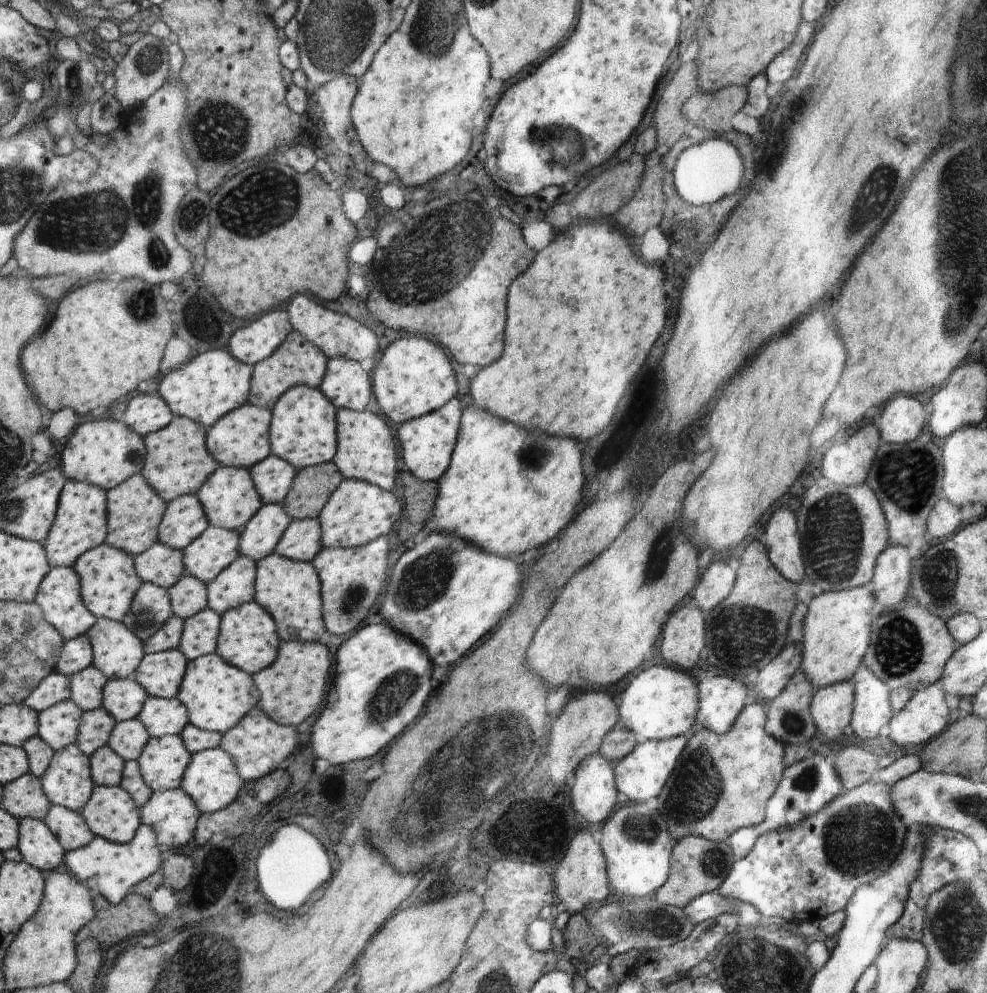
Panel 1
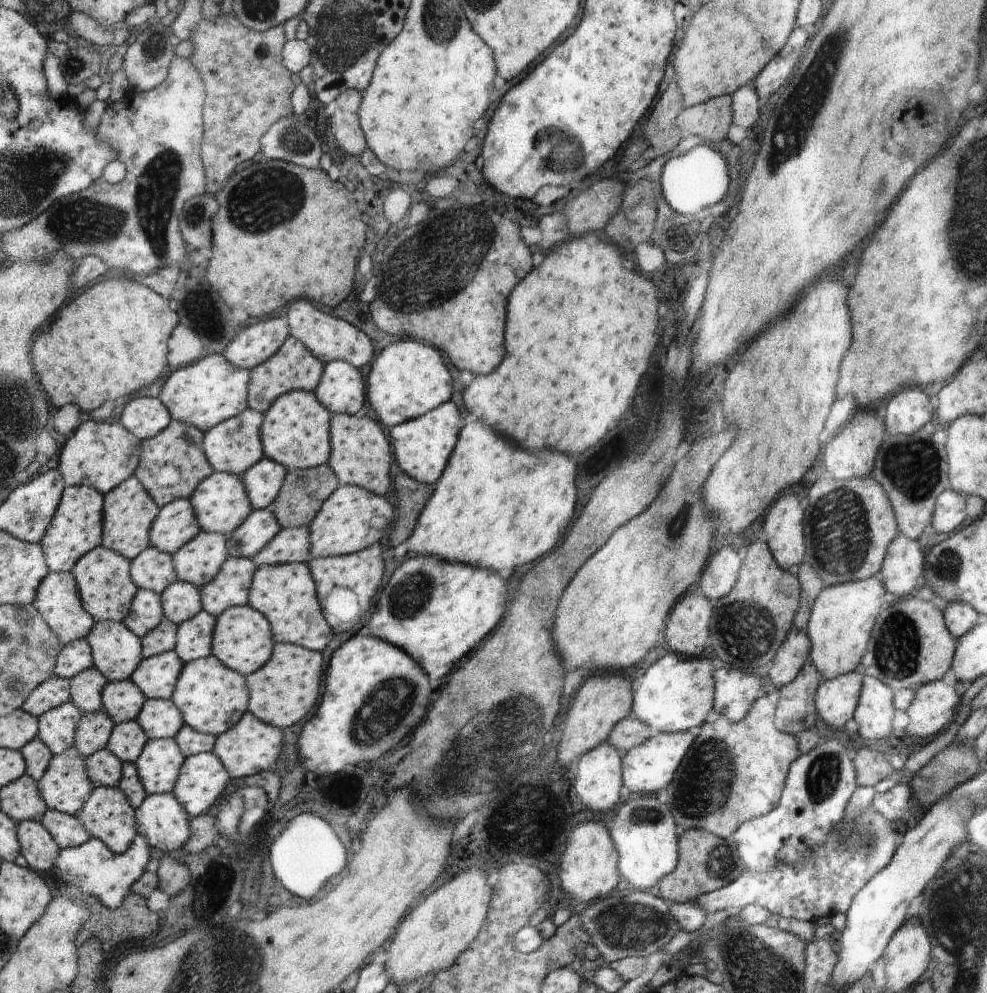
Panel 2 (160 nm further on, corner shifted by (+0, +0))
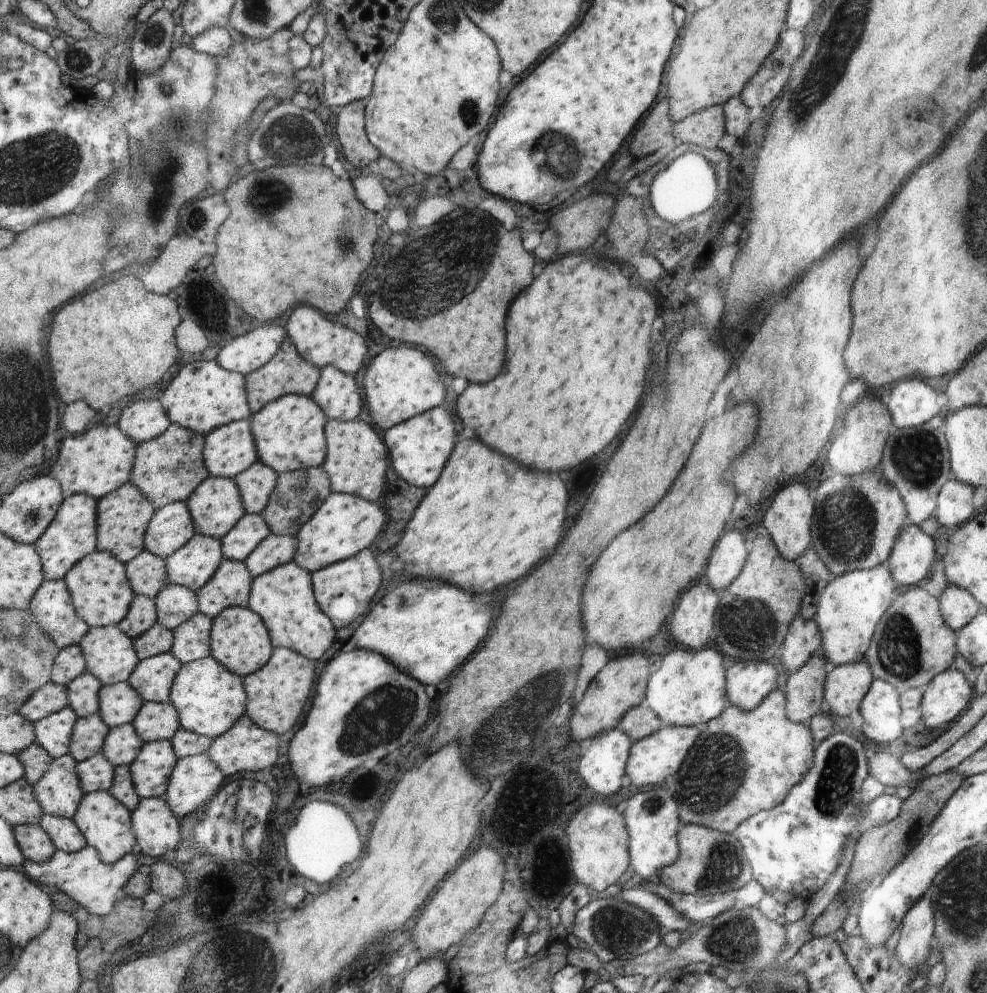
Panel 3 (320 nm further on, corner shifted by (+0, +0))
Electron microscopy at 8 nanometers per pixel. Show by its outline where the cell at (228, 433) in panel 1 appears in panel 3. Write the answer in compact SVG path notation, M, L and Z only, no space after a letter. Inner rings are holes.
M251 420L232 421L205 435L205 465L210 475L233 479L257 460Z

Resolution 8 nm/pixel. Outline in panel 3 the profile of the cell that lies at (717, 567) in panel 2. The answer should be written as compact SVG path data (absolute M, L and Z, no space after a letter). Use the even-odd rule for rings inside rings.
M732 530L718 542L718 550L714 550L714 558L710 558L710 570L706 570L706 578L710 586L726 588L736 580L746 562L746 546L744 538L738 530Z

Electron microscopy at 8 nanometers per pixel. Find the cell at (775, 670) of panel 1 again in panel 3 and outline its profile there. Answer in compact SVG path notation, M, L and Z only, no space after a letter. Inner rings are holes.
M798 615L790 625L789 634L782 650L782 665L793 673L801 669L814 654L819 653L823 641L821 632L818 632L818 623L812 619L805 619Z

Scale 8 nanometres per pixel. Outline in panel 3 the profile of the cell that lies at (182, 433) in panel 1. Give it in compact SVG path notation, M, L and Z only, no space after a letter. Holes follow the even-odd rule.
M171 424L161 437L139 444L132 482L145 492L158 510L170 503L185 502L196 487L208 478L204 459L205 435Z

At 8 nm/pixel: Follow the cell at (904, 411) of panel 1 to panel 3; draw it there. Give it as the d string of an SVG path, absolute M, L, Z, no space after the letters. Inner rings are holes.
M906 378L890 392L890 414L894 414L894 426L910 428L928 422L940 412L936 392L922 380Z

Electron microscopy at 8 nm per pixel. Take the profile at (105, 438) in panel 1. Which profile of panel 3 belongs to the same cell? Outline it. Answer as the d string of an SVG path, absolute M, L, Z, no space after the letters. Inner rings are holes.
M118 424L96 426L62 442L54 474L61 482L66 498L86 493L103 499L132 480L138 449L139 444Z

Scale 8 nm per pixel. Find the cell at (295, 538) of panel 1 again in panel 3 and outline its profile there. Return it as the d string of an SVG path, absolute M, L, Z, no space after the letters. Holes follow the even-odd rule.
M270 532L270 538L250 553L250 562L245 562L253 578L262 576L293 560L297 552L297 539L293 535L277 535Z

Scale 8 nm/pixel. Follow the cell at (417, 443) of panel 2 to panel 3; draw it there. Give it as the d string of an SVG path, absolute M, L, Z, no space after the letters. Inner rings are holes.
M437 406L416 417L409 418L400 425L385 431L386 446L389 447L393 476L405 479L407 483L425 489L440 478L440 472L450 458L454 448L454 422L444 406Z

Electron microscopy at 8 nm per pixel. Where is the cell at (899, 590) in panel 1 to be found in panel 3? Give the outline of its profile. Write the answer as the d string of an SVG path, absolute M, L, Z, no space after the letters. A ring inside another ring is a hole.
M908 526L906 534L902 534L902 542L898 542L898 550L894 550L894 558L888 560L889 569L894 570L894 578L898 578L900 584L906 586L922 585L926 578L926 572L930 570L932 558L934 558L934 540L926 532L922 532L918 526Z

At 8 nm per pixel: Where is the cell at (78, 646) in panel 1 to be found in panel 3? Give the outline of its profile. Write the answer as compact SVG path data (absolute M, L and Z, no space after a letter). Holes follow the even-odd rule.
M82 644L61 649L54 667L54 682L69 685L89 670L89 662Z

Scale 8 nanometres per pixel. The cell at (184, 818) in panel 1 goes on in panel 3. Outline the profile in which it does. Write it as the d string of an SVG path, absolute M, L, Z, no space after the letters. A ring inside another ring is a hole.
M150 797L141 800L141 805L133 811L133 827L137 835L139 851L148 856L161 858L164 852L174 850L182 842L181 821L173 813L164 797Z

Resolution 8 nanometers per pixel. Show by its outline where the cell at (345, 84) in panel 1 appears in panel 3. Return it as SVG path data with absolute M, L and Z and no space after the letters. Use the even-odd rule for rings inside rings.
M354 101L344 105L336 120L336 132L346 160L352 166L361 167L380 158L380 152L372 146L365 131L366 101Z

